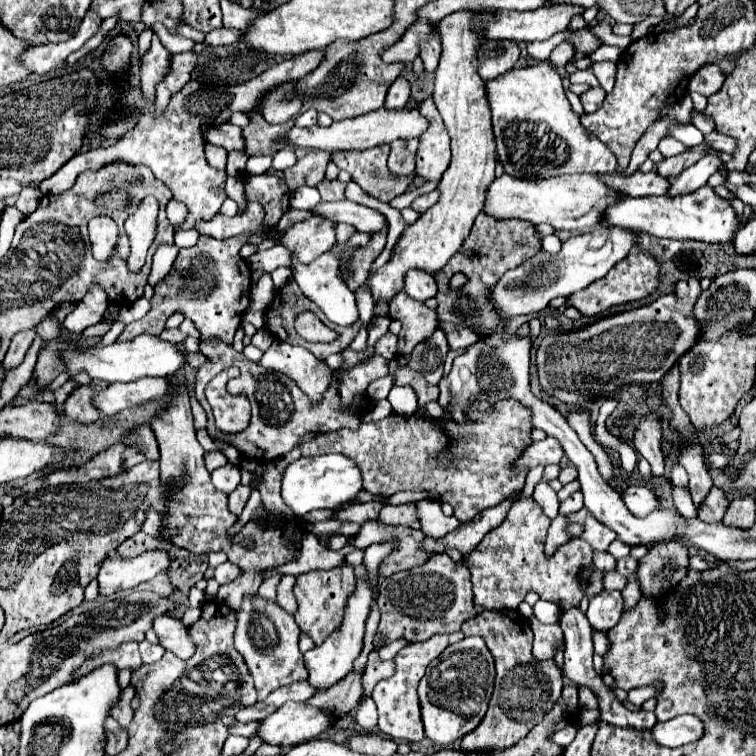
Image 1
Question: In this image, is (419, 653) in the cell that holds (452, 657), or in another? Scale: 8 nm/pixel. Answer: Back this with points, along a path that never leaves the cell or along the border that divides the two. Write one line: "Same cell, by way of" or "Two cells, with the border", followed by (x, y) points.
Two cells, with the border (420, 708), (417, 690), (428, 665), (438, 655), (441, 655), (442, 651), (445, 651), (450, 645), (461, 641), (465, 636)

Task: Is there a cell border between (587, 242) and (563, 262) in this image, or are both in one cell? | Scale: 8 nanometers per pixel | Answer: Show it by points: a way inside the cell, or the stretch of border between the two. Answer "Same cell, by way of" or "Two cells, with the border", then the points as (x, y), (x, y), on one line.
Same cell, by way of (576, 254)

